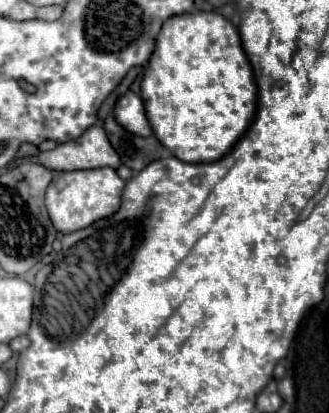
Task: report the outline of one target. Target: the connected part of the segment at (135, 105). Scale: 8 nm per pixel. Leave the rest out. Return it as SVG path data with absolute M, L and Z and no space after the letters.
M128 91L126 95L122 95L116 101L114 109L116 109L114 117L116 117L118 125L122 125L128 133L134 133L138 137L150 137L152 135L152 127L146 119L142 99L136 93Z

